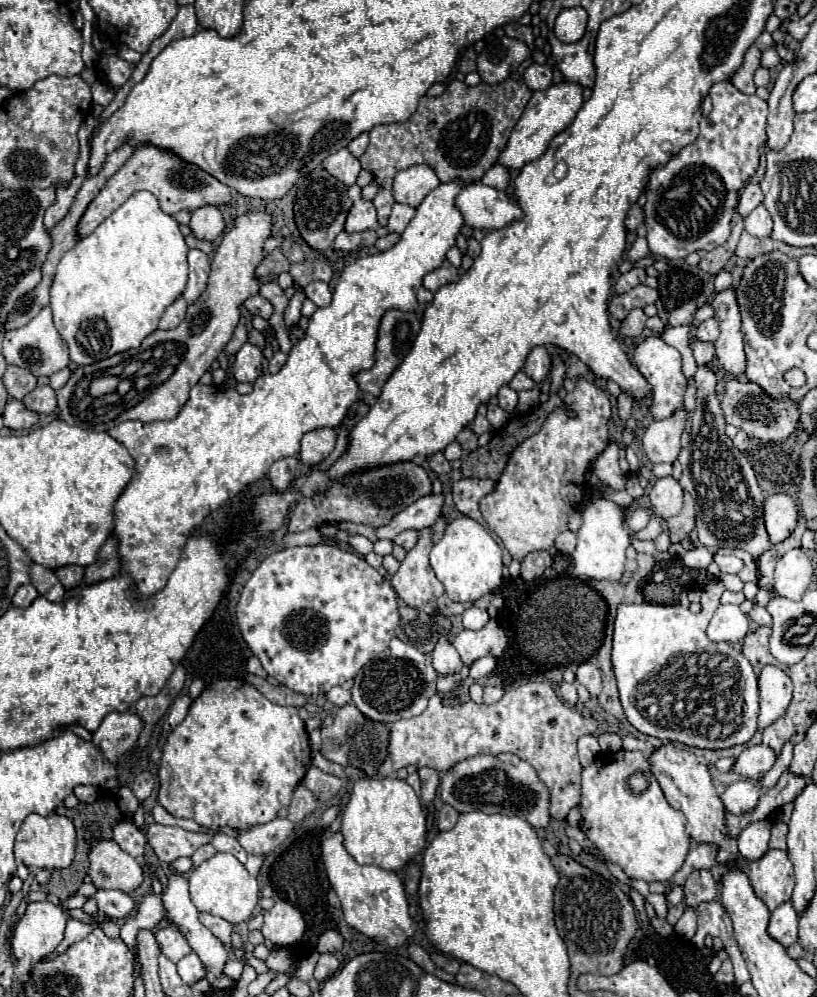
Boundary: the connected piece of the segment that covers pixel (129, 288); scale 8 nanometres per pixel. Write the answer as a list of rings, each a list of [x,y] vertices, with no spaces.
[[[148,191],[134,193],[106,221],[102,221],[88,237],[80,239],[58,263],[50,289],[50,309],[60,337],[70,349],[70,359],[82,367],[116,353],[140,347],[142,339],[156,331],[166,307],[182,295],[188,279],[186,263],[188,245],[178,223],[160,211],[158,201]]]

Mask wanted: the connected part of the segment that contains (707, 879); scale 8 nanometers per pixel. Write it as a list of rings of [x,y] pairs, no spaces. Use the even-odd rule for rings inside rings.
[[[708,869],[694,871],[684,883],[684,903],[696,909],[704,901],[714,901],[718,895],[718,885]]]

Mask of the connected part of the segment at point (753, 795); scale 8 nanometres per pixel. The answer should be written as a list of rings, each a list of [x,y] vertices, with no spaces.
[[[742,779],[736,783],[730,783],[724,793],[720,795],[722,803],[726,805],[728,813],[740,815],[746,811],[752,811],[760,799],[760,787],[750,781],[750,779]]]

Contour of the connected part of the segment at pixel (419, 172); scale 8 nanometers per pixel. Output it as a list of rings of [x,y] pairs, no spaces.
[[[414,165],[404,171],[400,171],[394,177],[392,193],[398,203],[408,203],[412,207],[418,207],[422,199],[440,185],[440,179],[436,171],[428,165]]]

